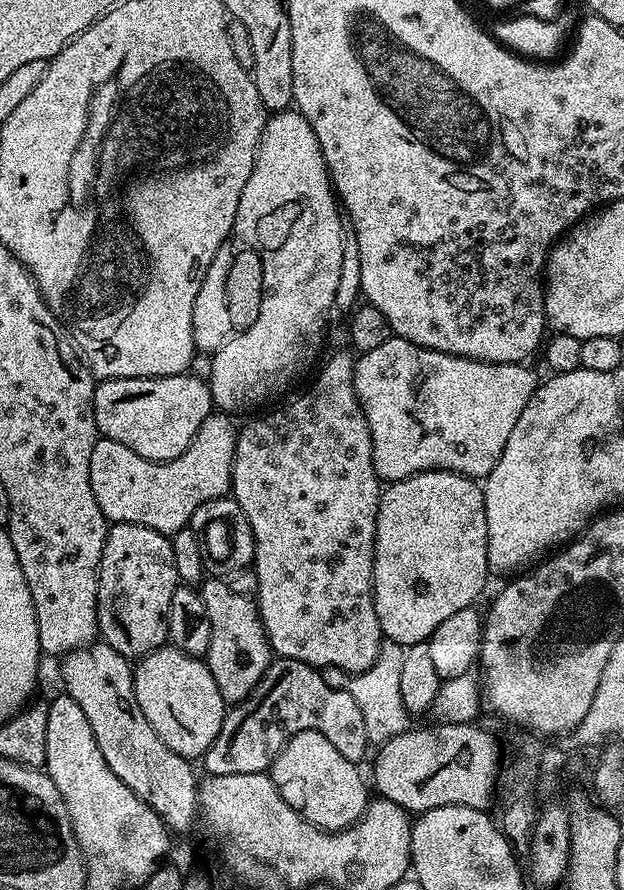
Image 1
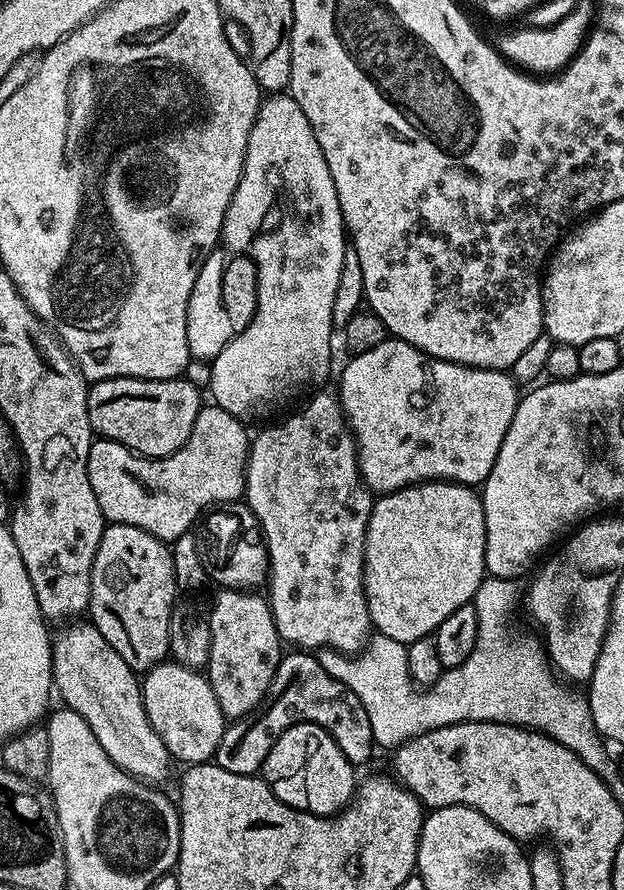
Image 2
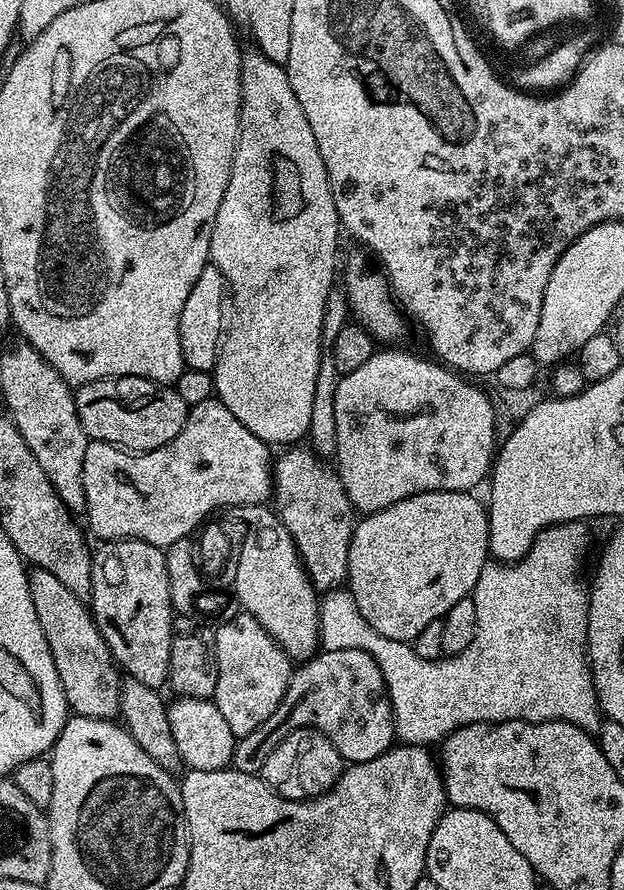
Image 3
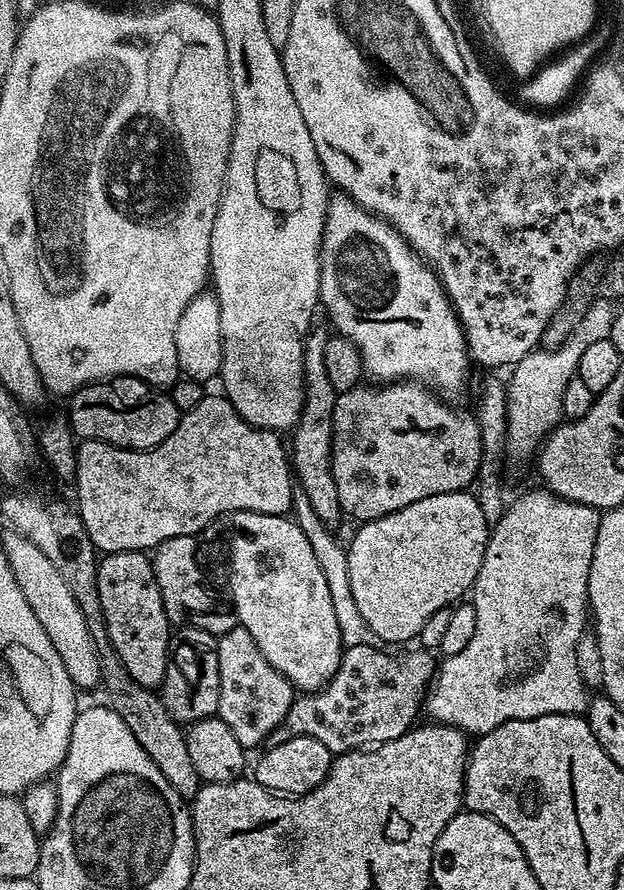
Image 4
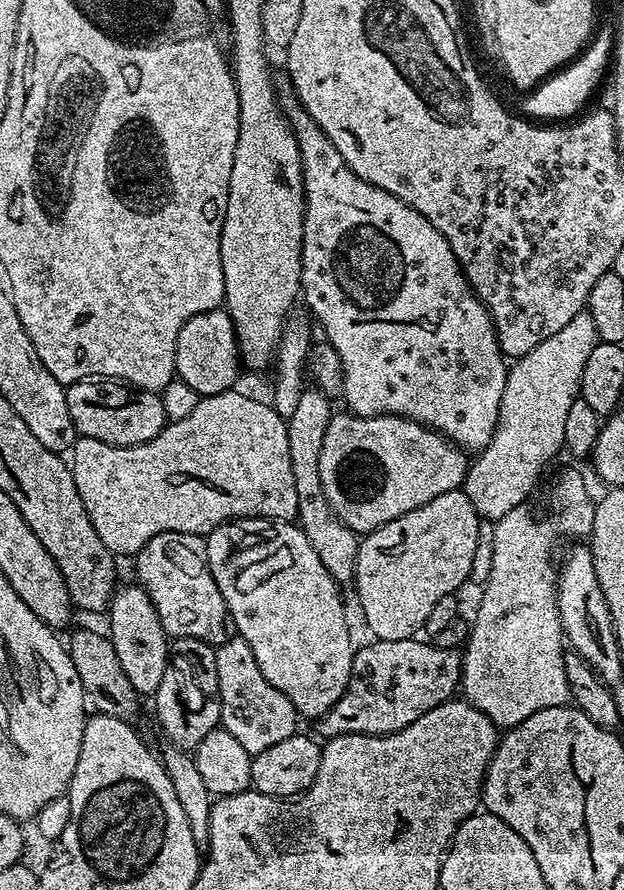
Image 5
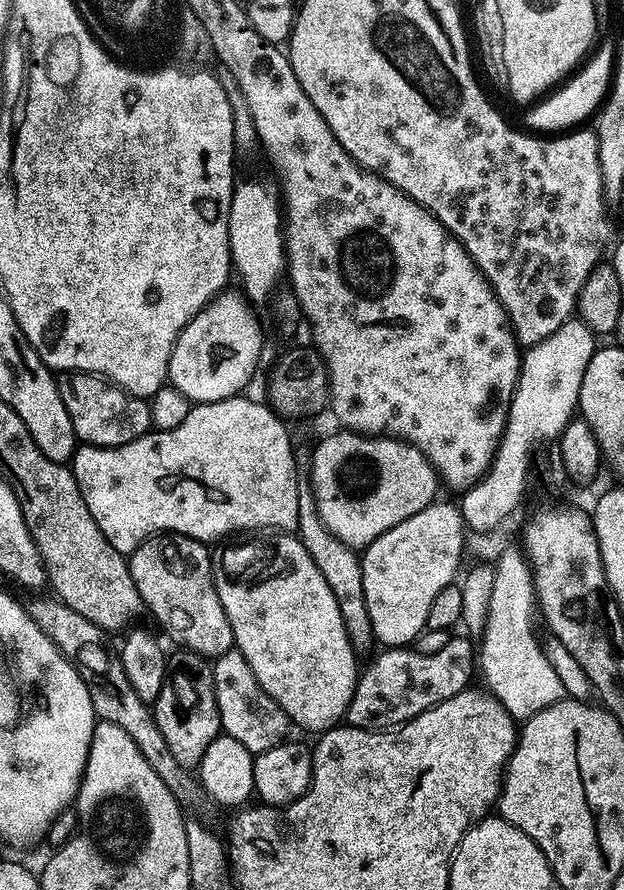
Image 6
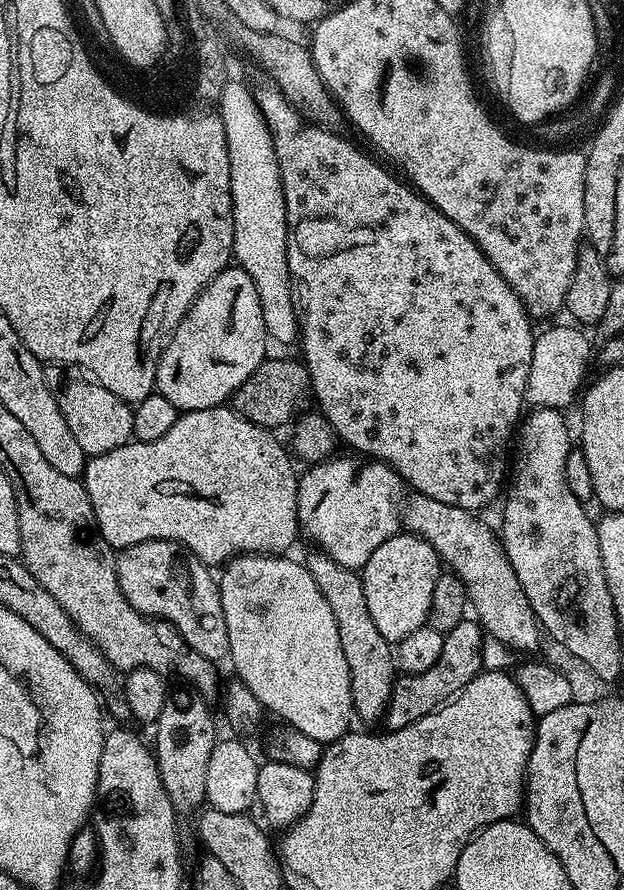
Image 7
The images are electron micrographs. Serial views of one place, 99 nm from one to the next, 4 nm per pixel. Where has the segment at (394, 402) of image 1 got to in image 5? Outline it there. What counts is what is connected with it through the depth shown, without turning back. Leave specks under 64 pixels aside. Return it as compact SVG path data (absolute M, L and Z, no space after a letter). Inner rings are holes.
M341 410L333 415L330 426L326 426L326 439L322 442L318 470L322 473L322 488L334 514L338 514L340 521L346 526L350 526L350 530L354 530L358 534L367 534L386 526L386 522L394 522L394 518L402 518L402 514L410 514L410 510L418 510L418 506L426 506L426 502L438 498L438 494L457 491L463 485L470 465L469 457L464 456L467 455L461 449L441 436L439 432L435 432L433 428L408 420L404 416L354 416L347 410Z

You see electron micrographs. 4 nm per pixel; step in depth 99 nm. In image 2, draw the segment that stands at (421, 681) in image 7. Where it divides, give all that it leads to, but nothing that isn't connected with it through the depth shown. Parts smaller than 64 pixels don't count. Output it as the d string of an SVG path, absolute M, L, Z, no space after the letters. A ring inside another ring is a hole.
M292 650L289 656L288 653L281 655L268 693L251 719L243 725L245 728L240 732L241 725L236 722L225 727L214 763L222 770L230 770L230 774L257 775L263 769L266 754L270 754L277 736L295 724L317 724L325 728L354 766L366 763L374 753L370 718L358 694L328 674L315 655Z

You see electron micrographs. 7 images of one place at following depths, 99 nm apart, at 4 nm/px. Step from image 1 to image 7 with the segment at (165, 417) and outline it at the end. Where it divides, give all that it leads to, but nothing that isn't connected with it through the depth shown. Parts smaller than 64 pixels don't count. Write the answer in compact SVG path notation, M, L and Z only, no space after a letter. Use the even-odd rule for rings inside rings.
M72 366L67 372L68 380L55 381L56 401L58 410L62 410L62 418L66 418L66 426L70 426L78 446L82 446L84 453L90 458L101 456L129 443L133 439L133 405L127 400L118 398L118 394L110 394L106 386L89 378L84 369Z

